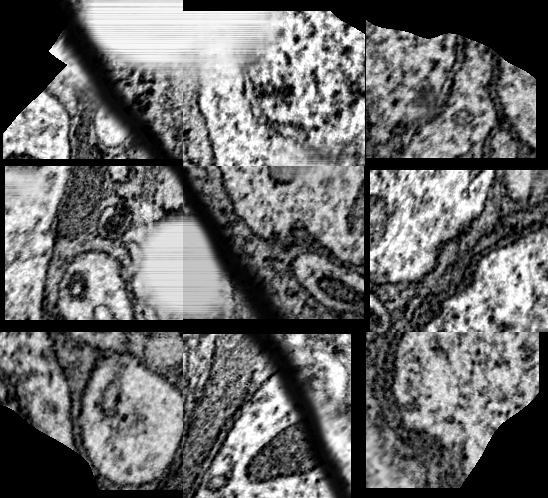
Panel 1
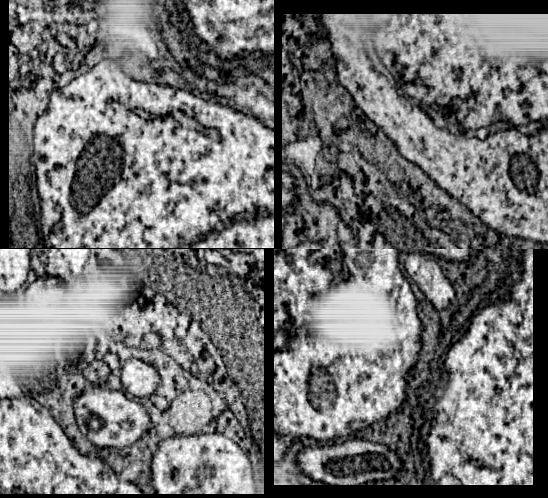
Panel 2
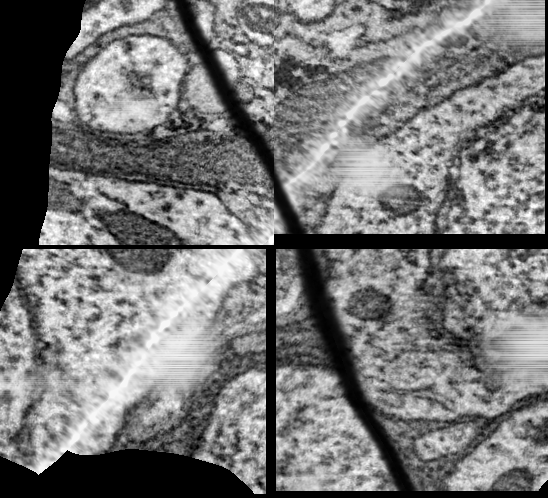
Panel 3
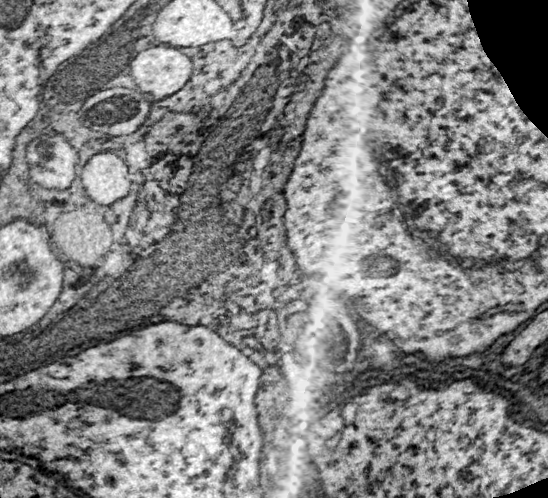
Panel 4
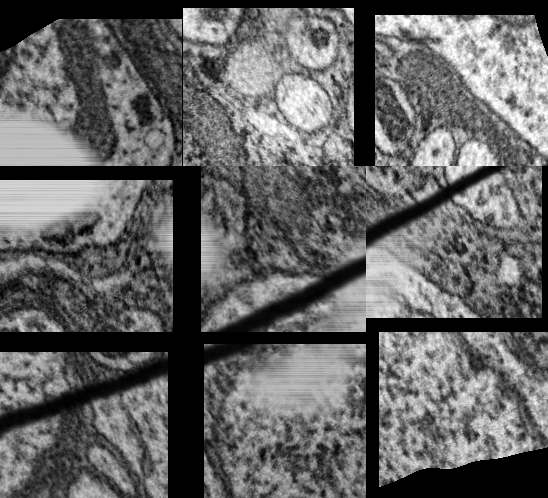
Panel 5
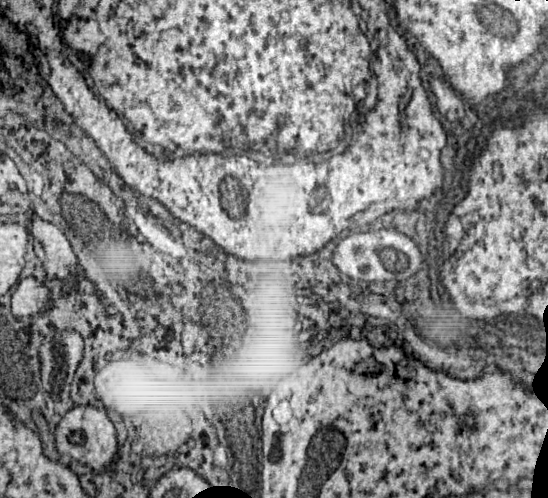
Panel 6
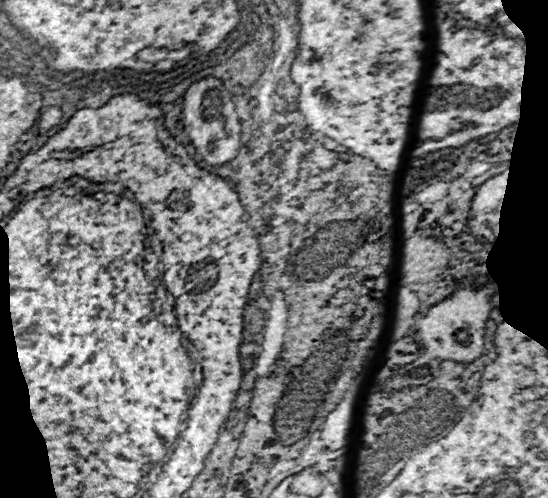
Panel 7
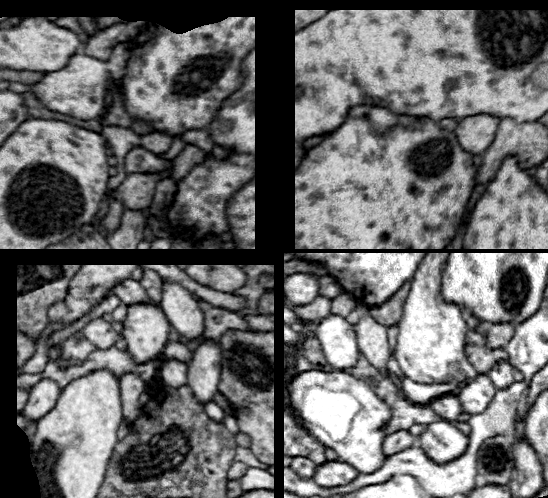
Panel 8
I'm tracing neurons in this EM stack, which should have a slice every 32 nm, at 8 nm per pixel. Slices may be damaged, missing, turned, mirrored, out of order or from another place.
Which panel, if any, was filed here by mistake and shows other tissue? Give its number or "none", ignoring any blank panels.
8

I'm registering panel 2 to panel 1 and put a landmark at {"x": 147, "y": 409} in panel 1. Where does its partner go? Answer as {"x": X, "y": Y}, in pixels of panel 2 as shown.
{"x": 207, "y": 462}

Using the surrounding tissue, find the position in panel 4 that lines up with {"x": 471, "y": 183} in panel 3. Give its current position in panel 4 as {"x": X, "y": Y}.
{"x": 392, "y": 131}

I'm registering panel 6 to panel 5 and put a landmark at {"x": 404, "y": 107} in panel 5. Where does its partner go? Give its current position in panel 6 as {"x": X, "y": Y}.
{"x": 43, "y": 359}

